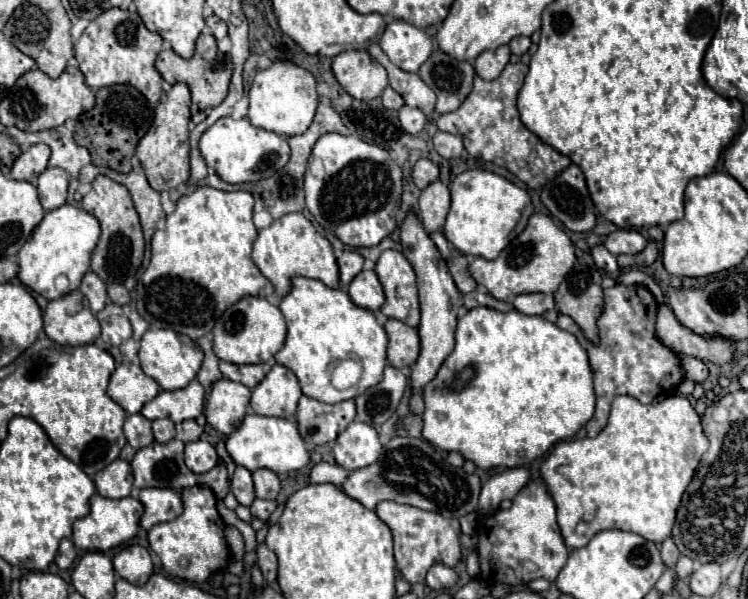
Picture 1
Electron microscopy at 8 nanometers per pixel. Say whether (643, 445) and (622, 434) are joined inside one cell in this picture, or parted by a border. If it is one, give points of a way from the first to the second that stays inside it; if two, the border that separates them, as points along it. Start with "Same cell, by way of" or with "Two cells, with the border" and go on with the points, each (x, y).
Same cell, by way of (625, 443)

